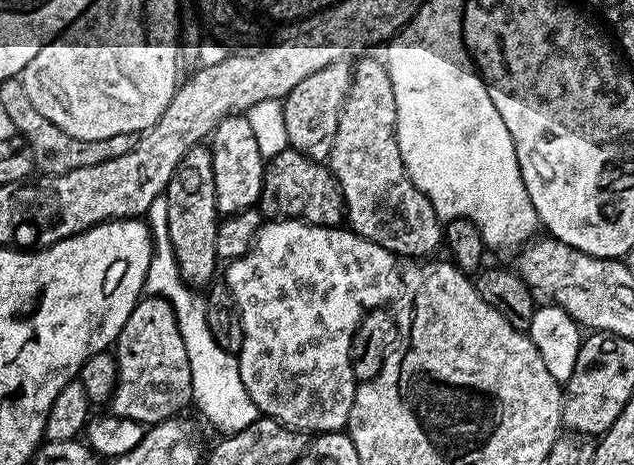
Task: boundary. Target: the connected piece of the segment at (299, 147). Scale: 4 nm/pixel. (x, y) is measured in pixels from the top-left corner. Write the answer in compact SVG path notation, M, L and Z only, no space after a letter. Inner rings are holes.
M347 60L335 61L330 63L330 67L322 67L322 71L314 71L314 75L306 75L306 79L302 79L302 83L298 83L298 87L294 87L294 91L290 91L290 95L283 98L288 148L306 155L306 159L327 162L334 147L334 135L338 131L340 112L352 86L353 66L348 64Z

